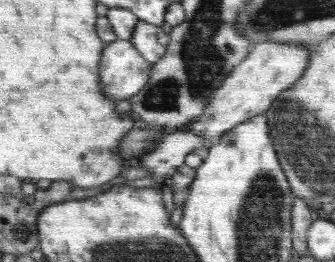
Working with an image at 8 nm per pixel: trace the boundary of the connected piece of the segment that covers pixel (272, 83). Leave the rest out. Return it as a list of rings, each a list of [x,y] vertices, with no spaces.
[[[280,42],[255,44],[249,57],[233,70],[221,86],[218,86],[213,98],[210,98],[209,106],[206,106],[205,114],[189,123],[188,127],[192,126],[190,132],[200,136],[209,145],[242,125],[242,122],[265,113],[284,89],[289,89],[306,74],[312,49],[300,44]]]

